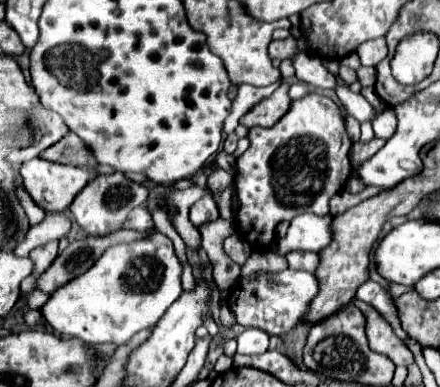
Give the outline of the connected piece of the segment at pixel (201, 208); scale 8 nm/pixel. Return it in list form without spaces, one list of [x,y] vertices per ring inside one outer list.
[[[208,194],[204,198],[200,198],[198,202],[192,204],[190,208],[190,220],[194,226],[200,226],[204,224],[206,220],[216,220],[220,214],[218,214],[218,206],[214,202],[214,198]]]

